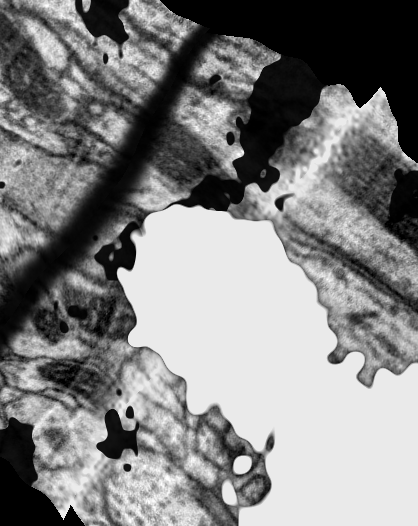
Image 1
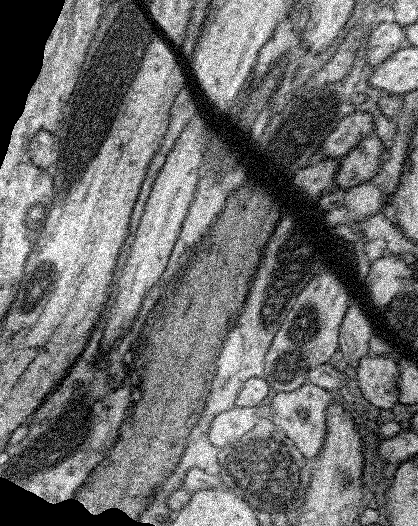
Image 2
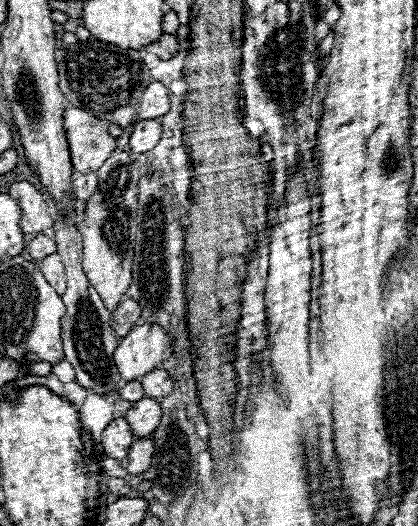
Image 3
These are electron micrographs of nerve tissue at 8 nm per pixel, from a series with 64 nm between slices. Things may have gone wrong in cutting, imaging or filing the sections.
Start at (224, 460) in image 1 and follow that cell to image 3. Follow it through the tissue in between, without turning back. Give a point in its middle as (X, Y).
(116, 439)

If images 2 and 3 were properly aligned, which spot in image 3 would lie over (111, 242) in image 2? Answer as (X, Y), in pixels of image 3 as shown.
(333, 216)

